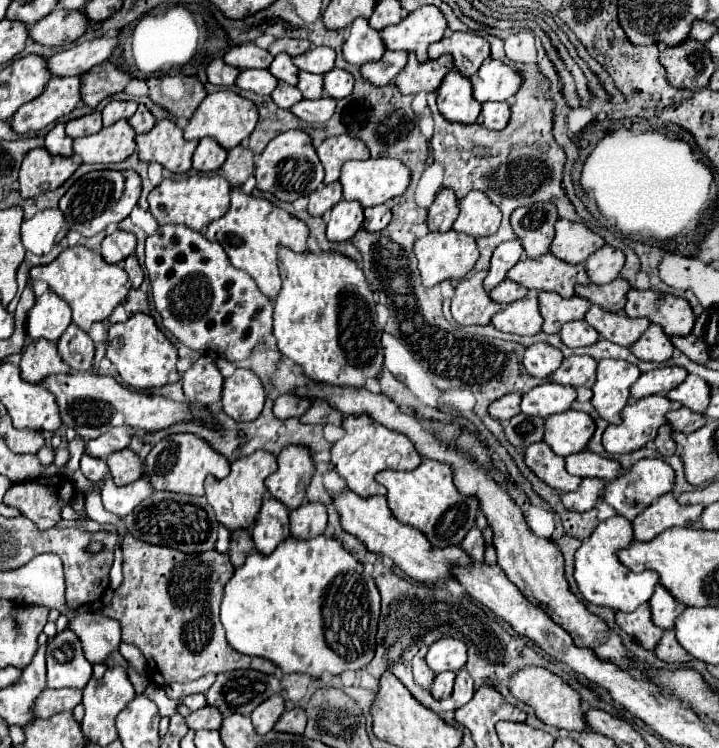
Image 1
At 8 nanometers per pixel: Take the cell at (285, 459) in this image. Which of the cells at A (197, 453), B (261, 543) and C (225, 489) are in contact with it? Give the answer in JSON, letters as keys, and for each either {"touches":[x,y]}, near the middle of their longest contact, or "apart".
{"A":"apart","B":{"touches":[278,501]},"C":{"touches":[269,475]}}

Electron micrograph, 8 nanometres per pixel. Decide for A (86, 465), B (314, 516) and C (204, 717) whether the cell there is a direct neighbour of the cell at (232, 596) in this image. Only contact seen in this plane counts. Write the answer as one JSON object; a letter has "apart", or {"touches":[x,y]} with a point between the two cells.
{"A":"apart","B":{"touches":[305,538]},"C":"apart"}

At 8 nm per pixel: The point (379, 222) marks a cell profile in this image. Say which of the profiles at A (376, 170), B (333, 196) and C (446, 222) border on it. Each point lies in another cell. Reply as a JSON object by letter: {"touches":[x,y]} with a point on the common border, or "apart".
{"A":{"touches":[377,204]},"B":"apart","C":"apart"}

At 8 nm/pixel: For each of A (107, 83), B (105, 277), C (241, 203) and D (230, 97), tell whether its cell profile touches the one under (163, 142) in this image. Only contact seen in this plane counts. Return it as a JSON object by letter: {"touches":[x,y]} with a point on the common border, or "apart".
{"A":"apart","B":"apart","C":"apart","D":{"touches":[188,139]}}

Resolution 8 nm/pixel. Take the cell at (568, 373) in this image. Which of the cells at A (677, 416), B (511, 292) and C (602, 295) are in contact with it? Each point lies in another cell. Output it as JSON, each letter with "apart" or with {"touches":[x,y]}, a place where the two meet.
{"A":"apart","B":"apart","C":"apart"}

